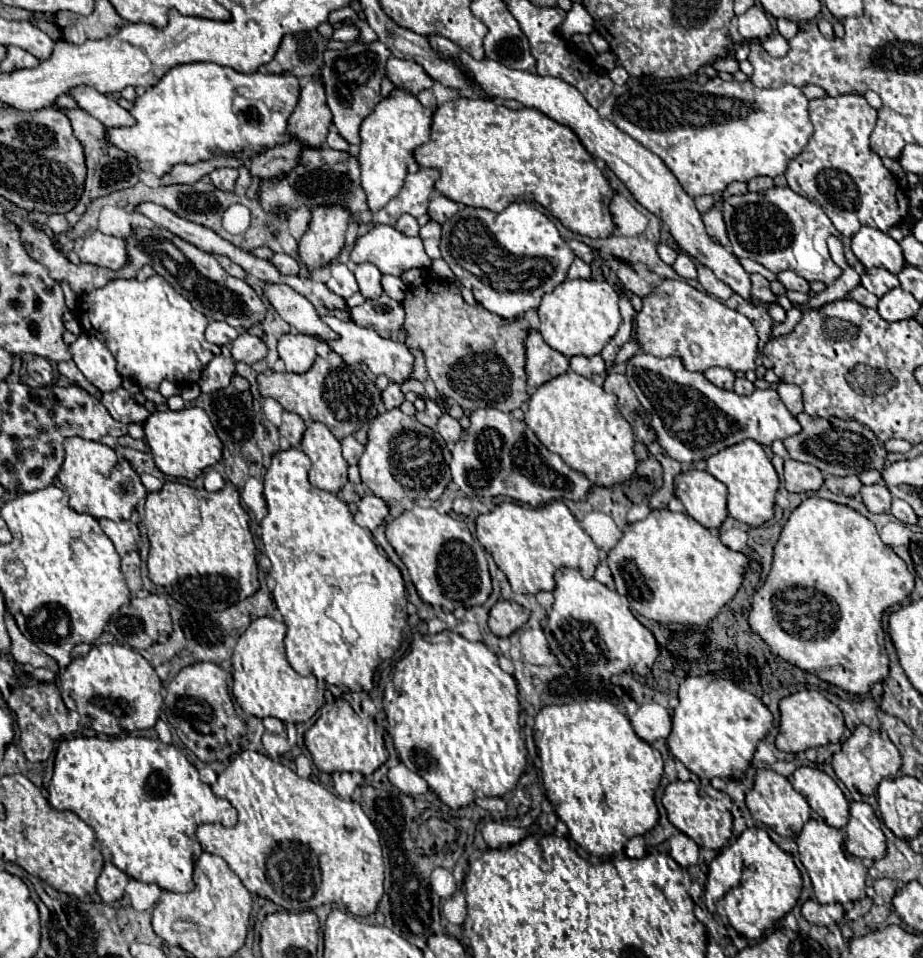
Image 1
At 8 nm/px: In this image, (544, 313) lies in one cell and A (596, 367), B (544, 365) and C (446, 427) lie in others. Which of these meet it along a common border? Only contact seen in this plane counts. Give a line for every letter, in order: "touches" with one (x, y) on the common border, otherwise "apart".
A: touches (584, 356)
B: touches (551, 346)
C: apart

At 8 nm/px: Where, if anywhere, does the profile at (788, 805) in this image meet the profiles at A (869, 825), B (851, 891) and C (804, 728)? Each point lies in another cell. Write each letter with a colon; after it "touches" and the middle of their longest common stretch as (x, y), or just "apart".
A: apart
B: touches (803, 827)
C: apart

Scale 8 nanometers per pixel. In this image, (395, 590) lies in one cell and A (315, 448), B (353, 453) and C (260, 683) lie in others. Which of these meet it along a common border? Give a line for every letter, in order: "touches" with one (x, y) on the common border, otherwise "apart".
A: touches (308, 475)
B: apart
C: touches (287, 657)

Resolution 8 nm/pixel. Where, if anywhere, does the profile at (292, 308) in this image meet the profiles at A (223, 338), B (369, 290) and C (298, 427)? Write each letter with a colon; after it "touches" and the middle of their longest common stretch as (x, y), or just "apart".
A: apart
B: apart
C: apart

